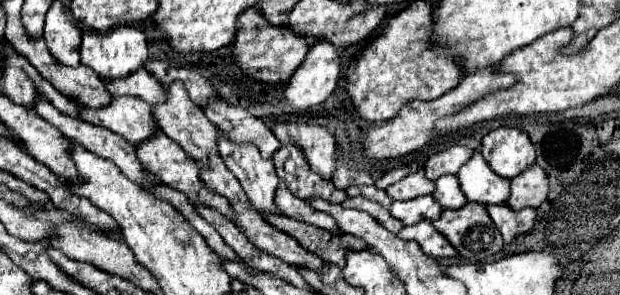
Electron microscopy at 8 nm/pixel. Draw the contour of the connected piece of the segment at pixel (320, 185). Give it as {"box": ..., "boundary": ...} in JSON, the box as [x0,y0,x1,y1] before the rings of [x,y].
{"box":[274,145,346,203],"boundary":[[[282,145],[274,153],[274,165],[280,179],[284,179],[286,187],[300,199],[322,197],[330,203],[342,203],[346,193],[336,189],[328,179],[322,179],[308,167],[306,155],[296,145]]]}

